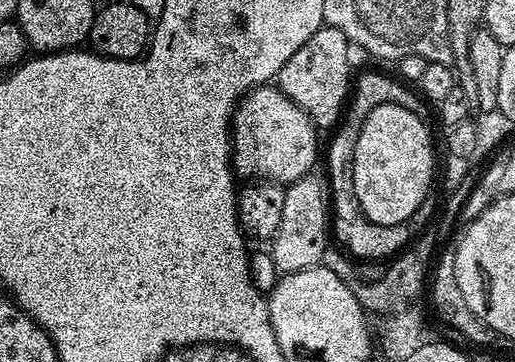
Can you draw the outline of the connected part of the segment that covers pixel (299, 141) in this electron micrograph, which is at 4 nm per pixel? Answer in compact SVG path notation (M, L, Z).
M278 86L254 88L239 101L238 108L231 121L231 166L239 178L256 180L273 180L284 186L292 184L297 178L307 175L316 167L315 159L320 159L321 144L317 137L317 129L311 119L300 110Z

